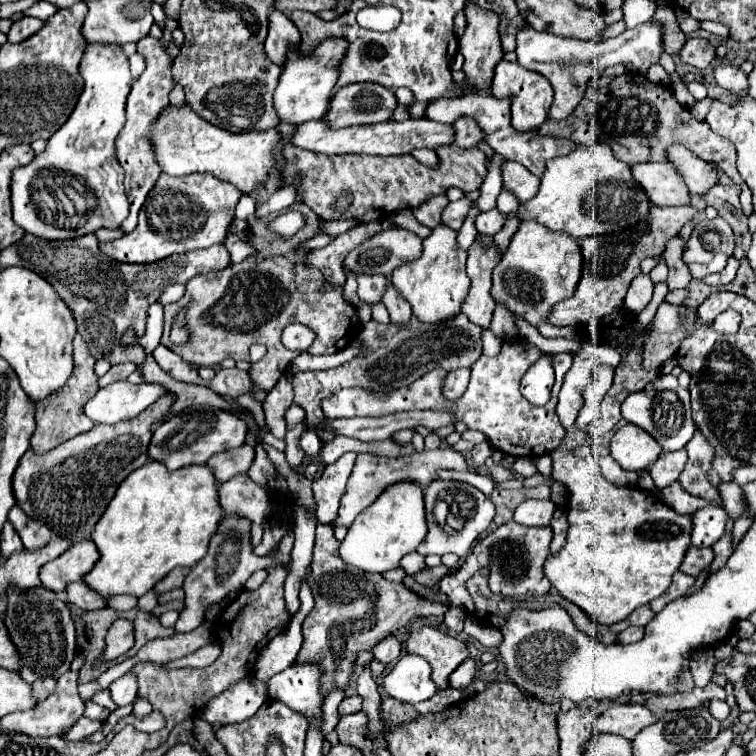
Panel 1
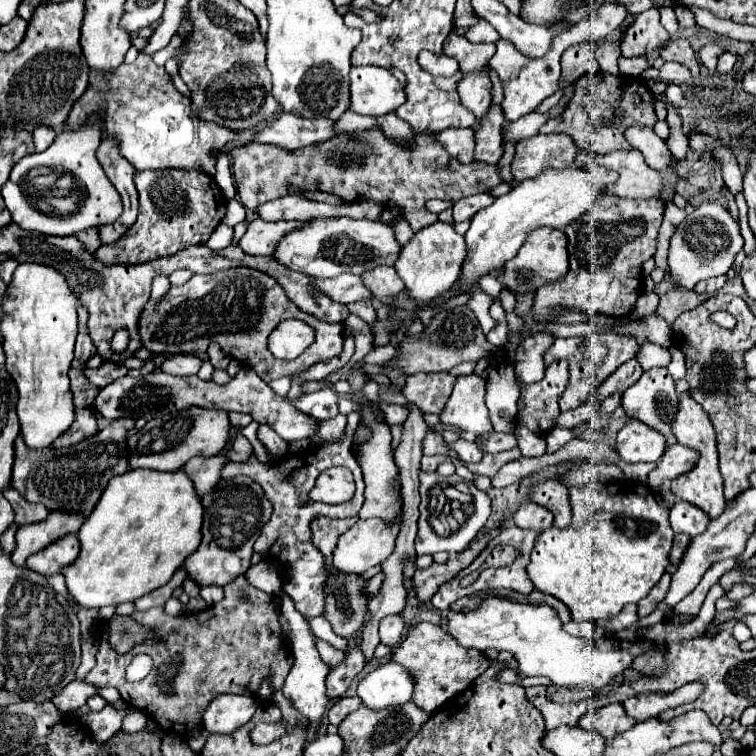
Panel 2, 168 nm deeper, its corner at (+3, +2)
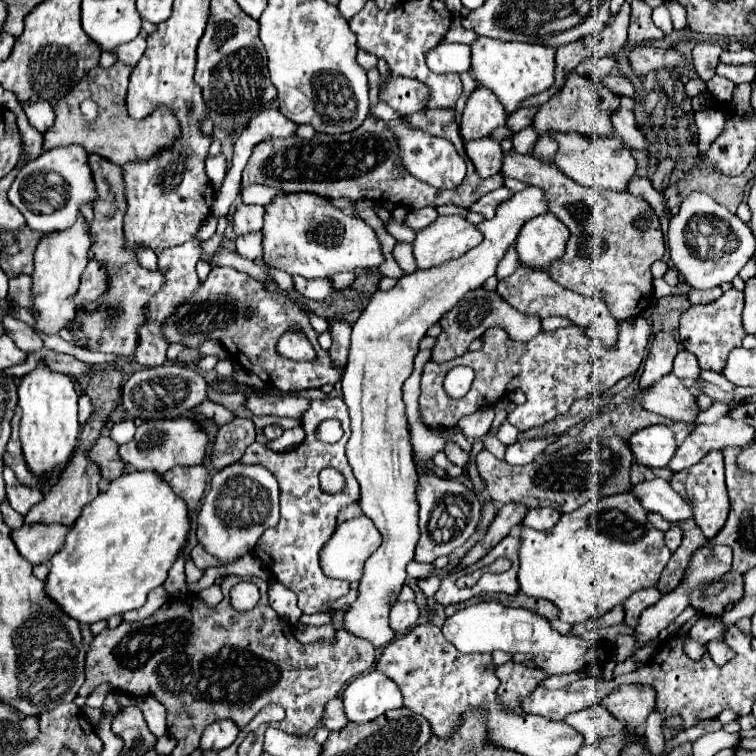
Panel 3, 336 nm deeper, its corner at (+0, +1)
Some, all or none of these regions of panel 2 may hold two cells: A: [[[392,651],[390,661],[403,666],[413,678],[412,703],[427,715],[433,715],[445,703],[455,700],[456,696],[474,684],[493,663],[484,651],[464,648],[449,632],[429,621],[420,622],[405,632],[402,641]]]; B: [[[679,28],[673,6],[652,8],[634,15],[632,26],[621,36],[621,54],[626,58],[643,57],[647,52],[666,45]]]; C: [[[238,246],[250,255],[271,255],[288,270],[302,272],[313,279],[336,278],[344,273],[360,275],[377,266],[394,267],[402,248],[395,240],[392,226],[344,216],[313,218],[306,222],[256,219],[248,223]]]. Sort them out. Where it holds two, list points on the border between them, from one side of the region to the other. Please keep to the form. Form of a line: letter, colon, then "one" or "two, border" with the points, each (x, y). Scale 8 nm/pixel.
A: one
B: two, border (660, 9), (659, 21), (662, 27), (671, 35)
C: two, border (302, 222), (298, 227), (291, 229), (274, 246), (270, 254)

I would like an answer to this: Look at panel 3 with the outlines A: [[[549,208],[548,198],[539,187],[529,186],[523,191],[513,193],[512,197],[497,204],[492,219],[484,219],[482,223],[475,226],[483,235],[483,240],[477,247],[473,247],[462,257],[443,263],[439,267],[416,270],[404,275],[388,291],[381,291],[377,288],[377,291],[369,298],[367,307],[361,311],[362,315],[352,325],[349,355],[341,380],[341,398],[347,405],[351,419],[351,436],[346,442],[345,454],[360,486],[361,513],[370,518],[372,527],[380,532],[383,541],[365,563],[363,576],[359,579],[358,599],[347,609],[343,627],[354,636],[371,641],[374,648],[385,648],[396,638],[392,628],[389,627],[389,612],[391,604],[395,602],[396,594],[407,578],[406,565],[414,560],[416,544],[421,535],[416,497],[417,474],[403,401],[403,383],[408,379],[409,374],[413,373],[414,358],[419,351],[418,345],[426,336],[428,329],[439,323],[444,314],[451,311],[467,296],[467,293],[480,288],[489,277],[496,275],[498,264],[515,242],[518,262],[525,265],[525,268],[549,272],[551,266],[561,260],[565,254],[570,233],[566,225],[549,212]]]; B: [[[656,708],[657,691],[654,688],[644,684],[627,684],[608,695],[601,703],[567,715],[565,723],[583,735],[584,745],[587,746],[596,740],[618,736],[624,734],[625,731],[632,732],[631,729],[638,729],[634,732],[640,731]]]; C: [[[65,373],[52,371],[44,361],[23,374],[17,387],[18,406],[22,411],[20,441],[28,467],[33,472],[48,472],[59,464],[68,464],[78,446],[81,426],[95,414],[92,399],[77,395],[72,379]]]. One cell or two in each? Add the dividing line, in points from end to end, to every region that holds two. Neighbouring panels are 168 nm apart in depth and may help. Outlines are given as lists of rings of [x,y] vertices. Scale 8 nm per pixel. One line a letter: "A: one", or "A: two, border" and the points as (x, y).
A: two, border (549, 212), (534, 216), (528, 220), (519, 230), (515, 238), (516, 241)
B: two, border (599, 703), (603, 704), (622, 721), (628, 730)
C: two, border (79, 396), (78, 422), (81, 425)

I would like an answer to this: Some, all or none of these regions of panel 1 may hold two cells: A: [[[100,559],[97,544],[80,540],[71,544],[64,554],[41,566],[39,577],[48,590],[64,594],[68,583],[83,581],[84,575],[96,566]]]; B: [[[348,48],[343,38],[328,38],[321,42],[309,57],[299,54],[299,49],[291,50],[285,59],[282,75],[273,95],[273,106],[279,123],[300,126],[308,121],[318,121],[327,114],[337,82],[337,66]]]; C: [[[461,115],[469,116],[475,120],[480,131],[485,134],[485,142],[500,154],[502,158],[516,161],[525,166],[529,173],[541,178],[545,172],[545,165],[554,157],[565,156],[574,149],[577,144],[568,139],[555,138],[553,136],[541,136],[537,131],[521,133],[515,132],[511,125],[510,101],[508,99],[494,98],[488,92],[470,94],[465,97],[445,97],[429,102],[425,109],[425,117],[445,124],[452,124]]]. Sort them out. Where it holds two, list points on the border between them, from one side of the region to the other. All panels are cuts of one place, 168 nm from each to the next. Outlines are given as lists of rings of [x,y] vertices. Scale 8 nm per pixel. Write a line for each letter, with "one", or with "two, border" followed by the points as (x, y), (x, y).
A: one
B: one
C: one

